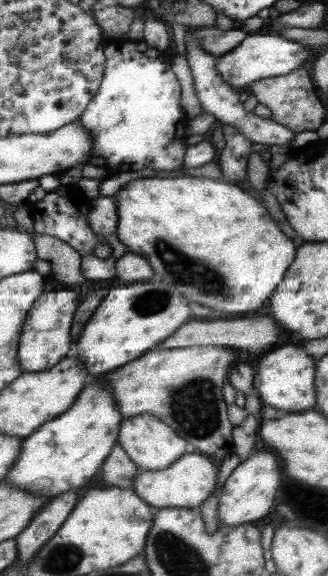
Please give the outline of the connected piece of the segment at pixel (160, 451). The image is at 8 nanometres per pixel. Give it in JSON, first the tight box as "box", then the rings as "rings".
{"box":[117,414,188,471],"rings":[[[140,414],[122,420],[117,444],[122,446],[141,471],[164,470],[188,452],[186,439],[182,438],[173,427],[156,418],[154,414]]]}

